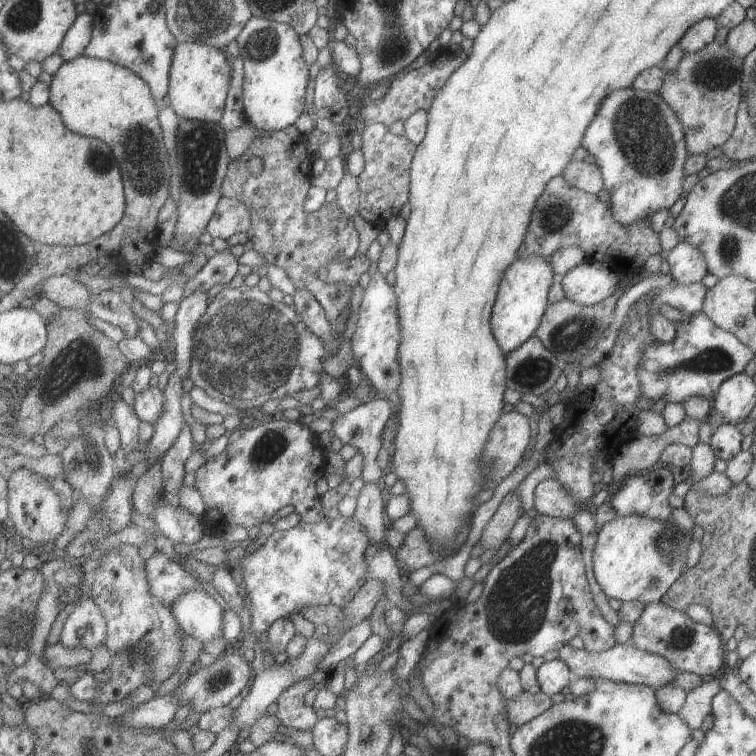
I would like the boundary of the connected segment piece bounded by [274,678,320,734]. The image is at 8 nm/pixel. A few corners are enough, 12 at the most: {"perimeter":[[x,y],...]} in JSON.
{"perimeter":[[305,678],[285,690],[274,713],[285,727],[310,734],[319,722],[305,704],[315,688]]}

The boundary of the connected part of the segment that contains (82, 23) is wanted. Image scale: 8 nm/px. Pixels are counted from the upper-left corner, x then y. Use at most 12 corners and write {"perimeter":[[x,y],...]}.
{"perimeter":[[81,14],[61,44],[64,62],[85,55],[93,37],[93,14]]}

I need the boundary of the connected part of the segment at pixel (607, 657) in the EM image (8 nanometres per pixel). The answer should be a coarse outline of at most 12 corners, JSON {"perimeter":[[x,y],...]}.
{"perimeter":[[630,641],[599,653],[557,650],[570,673],[650,686],[673,684],[679,670]]}

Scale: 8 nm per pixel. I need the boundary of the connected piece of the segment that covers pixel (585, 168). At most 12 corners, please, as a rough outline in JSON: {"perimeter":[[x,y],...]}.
{"perimeter":[[571,160],[563,168],[567,183],[597,195],[603,189],[599,168]]}

